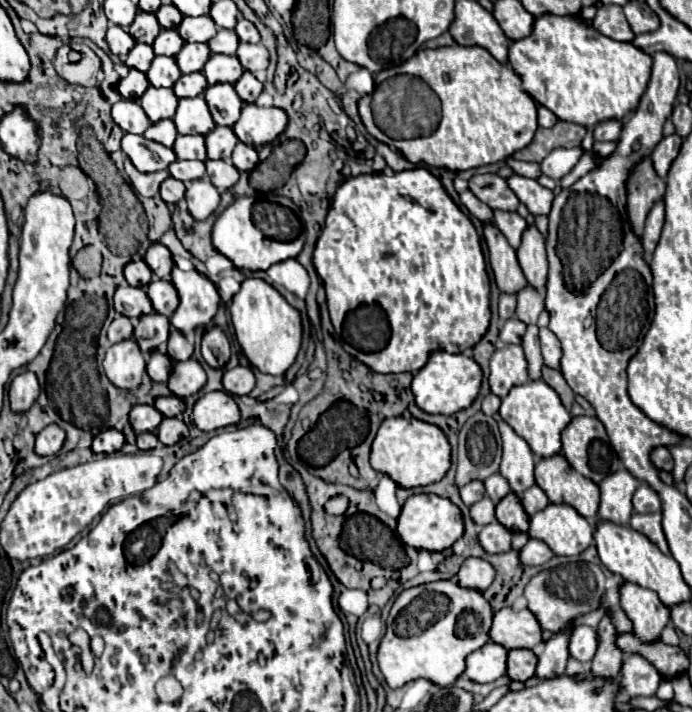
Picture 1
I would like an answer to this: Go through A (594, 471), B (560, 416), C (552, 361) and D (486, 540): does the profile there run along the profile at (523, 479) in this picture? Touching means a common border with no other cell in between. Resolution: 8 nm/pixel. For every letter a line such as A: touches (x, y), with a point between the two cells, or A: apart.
A: apart
B: touches (519, 437)
C: apart
D: apart

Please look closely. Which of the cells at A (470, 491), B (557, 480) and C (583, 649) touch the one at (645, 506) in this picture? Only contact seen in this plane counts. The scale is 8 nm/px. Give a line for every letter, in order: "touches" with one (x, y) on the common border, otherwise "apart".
A: apart
B: apart
C: apart

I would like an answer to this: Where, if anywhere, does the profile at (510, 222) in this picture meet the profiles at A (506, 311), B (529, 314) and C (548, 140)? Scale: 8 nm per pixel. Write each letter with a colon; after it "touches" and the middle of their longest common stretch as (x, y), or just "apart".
A: apart
B: apart
C: apart

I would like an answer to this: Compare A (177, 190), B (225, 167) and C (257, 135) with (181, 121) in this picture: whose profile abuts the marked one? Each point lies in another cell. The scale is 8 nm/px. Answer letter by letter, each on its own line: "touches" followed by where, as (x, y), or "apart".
A: apart
B: apart
C: apart

